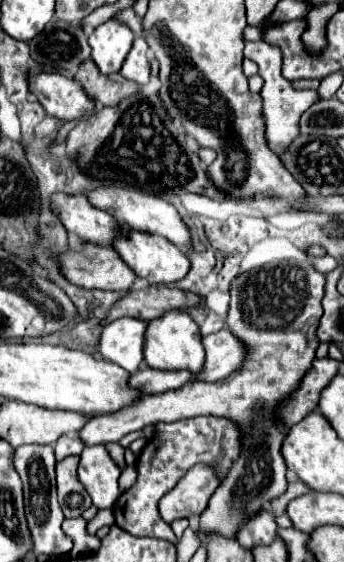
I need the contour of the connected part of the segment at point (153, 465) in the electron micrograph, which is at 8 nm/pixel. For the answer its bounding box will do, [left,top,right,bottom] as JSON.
[113,416,241,544]

